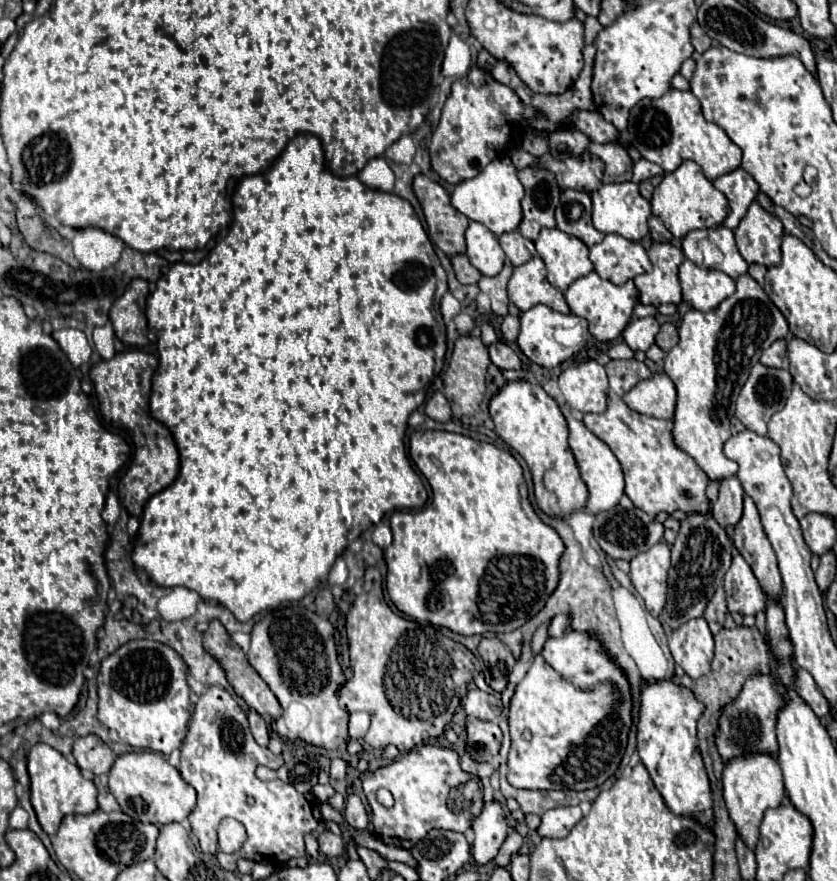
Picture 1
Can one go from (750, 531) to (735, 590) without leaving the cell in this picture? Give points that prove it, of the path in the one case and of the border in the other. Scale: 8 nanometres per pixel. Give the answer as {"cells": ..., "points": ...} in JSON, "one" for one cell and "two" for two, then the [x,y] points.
{"cells":"two","points":[[739,553],[754,571],[765,595]]}

